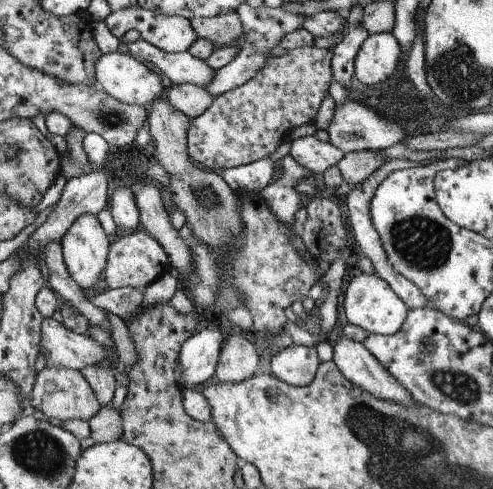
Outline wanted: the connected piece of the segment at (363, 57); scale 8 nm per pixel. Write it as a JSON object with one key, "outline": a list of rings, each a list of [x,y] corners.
{"outline":[[[392,33],[369,34],[353,63],[353,75],[363,85],[377,85],[391,78],[399,67],[401,47]]]}

